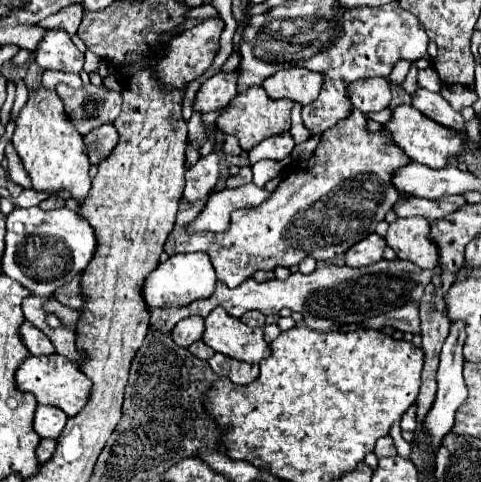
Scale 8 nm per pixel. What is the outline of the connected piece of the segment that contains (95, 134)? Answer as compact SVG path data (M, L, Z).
M111 124L99 126L93 132L89 132L87 136L83 136L83 142L87 146L91 164L99 164L115 148L115 144L117 144L117 130Z

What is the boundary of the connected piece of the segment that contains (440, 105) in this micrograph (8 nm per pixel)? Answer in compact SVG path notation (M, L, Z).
M417 84L415 94L411 94L411 104L431 120L437 120L439 124L451 128L451 130L463 130L465 120L463 116L451 108L451 104L437 92L429 92Z

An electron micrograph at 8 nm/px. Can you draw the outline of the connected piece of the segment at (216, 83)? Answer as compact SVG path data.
M237 70L233 72L217 72L207 78L195 98L193 108L201 112L215 112L217 108L225 108L237 96Z

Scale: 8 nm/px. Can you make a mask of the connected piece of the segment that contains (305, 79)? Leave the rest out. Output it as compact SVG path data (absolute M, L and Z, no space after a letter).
M307 68L279 70L263 82L263 88L271 98L289 98L303 106L319 96L321 86L323 76L319 72L309 72Z

